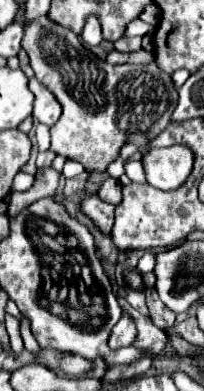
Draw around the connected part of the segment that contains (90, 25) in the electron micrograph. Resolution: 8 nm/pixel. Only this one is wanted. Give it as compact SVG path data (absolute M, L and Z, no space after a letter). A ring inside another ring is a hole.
M89 16L87 18L87 24L81 32L81 38L89 44L89 46L97 46L101 40L103 40L103 32L101 32L101 24L95 16Z

